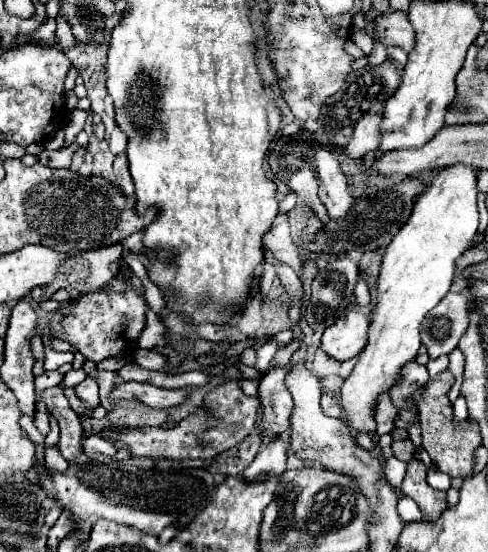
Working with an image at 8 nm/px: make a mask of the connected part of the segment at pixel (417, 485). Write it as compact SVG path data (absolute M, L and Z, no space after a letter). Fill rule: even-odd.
M417 459L409 463L407 475L401 485L401 493L405 497L411 497L419 505L419 509L429 517L429 521L437 521L437 517L441 517L441 513L447 509L445 491L437 491L429 487L427 469Z

